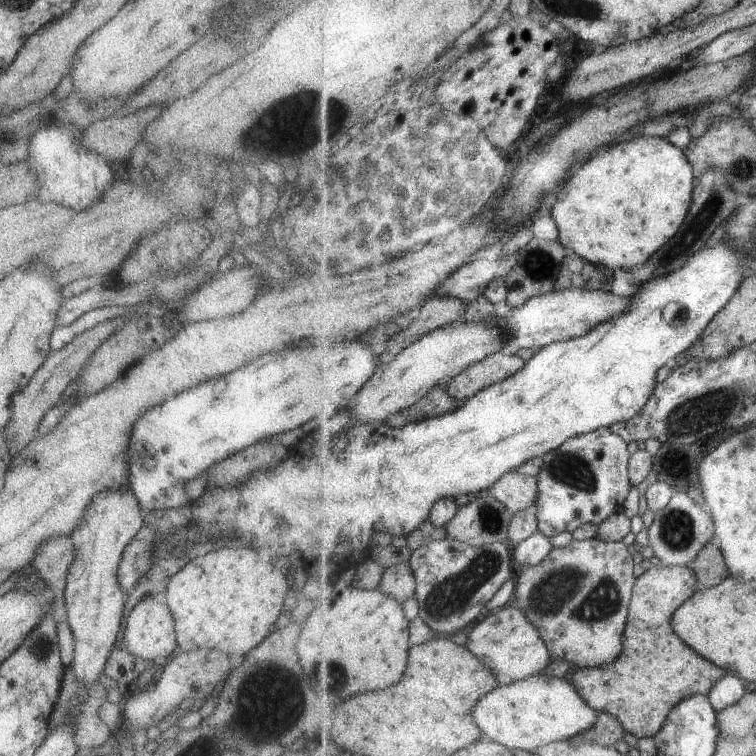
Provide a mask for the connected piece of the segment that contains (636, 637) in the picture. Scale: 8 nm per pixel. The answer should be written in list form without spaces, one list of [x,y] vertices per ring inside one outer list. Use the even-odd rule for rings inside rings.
[[[652,566],[638,577],[632,592],[624,651],[614,663],[600,667],[582,667],[570,675],[572,683],[583,698],[597,711],[614,714],[625,727],[626,732],[642,739],[654,737],[665,724],[669,713],[683,699],[693,695],[707,695],[711,689],[727,676],[727,670],[709,662],[703,655],[689,648],[676,633],[672,622],[679,607],[691,598],[699,589],[700,582],[696,572],[690,566]]]

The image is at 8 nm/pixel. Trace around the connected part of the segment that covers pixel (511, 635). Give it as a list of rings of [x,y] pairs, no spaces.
[[[514,603],[477,622],[465,646],[494,671],[501,685],[510,685],[531,675],[541,674],[554,659],[540,630]]]

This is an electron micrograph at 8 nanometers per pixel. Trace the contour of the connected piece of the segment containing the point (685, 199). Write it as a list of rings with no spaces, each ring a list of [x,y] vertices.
[[[631,135],[626,138],[625,142],[609,146],[575,168],[552,208],[552,217],[560,228],[558,239],[589,262],[613,270],[631,270],[642,265],[679,232],[690,213],[697,185],[689,157],[667,137]]]

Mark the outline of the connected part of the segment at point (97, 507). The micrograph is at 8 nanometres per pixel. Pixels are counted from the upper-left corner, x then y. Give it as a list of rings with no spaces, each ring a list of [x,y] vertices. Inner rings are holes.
[[[128,488],[107,489],[102,493],[97,493],[90,500],[78,525],[69,534],[74,546],[74,561],[68,566],[61,588],[64,595],[67,624],[74,638],[74,655],[70,667],[84,685],[97,681],[97,676],[104,669],[107,655],[115,642],[116,632],[122,623],[125,596],[117,582],[118,564],[125,545],[137,534],[137,530],[143,524],[146,524],[146,522],[139,516],[138,502]]]

